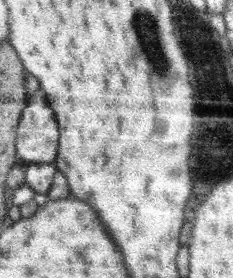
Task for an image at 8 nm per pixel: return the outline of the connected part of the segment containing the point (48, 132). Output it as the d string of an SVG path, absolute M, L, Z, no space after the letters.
M42 91L32 93L28 109L24 109L24 121L20 121L20 159L22 163L49 163L58 157L58 125L52 109L48 107L46 95Z

